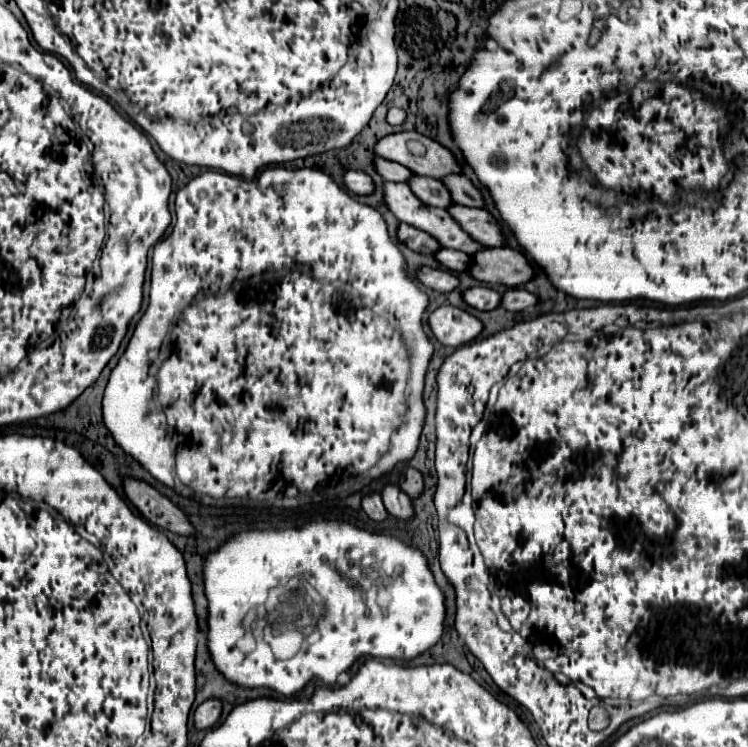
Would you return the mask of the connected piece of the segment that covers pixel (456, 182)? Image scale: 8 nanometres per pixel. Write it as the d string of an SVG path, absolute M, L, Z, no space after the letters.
M446 175L440 181L448 189L454 203L460 203L466 207L482 207L484 205L482 191L476 185L472 185L470 179L466 179L462 175Z

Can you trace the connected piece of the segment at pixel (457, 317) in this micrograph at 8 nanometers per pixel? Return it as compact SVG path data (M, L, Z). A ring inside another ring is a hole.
M442 305L432 311L428 325L432 335L446 347L460 347L482 331L482 323L476 317L450 305Z

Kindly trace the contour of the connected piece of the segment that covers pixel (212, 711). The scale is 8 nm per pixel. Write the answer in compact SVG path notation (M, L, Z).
M208 699L208 701L204 701L204 703L194 711L194 727L196 727L198 731L212 727L212 725L218 721L220 711L222 711L222 703L220 703L218 699Z

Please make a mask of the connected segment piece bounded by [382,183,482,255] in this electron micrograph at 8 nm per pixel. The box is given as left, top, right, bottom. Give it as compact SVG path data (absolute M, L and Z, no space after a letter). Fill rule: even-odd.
M384 183L382 187L382 201L384 205L388 207L388 211L402 223L408 223L408 225L414 225L414 227L420 227L420 231L428 231L428 235L432 235L442 247L446 249L456 249L456 251L462 251L462 253L468 253L472 255L472 251L480 251L480 243L472 241L462 229L460 225L444 211L444 209L438 209L438 207L430 207L430 205L424 205L422 201L418 201L414 197L414 193L408 189L406 183Z

